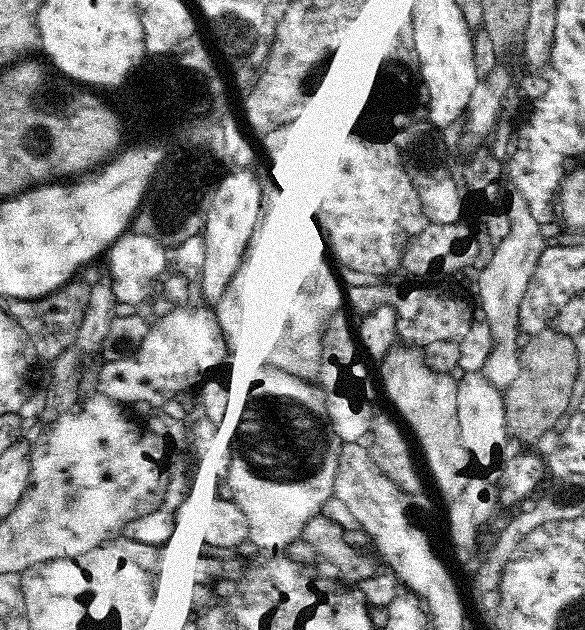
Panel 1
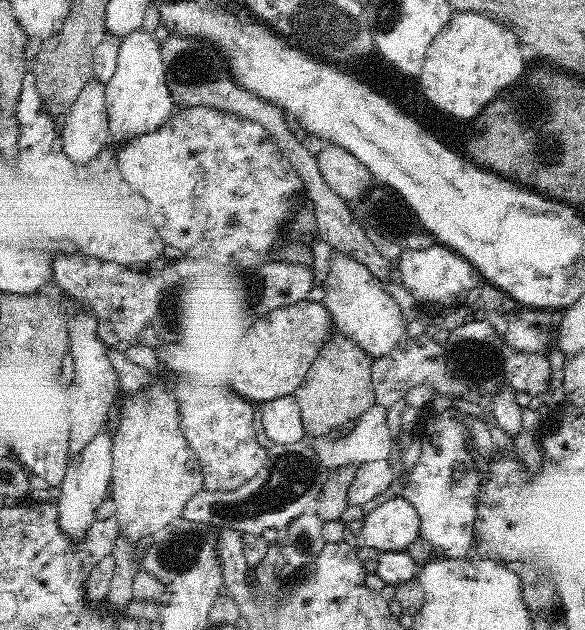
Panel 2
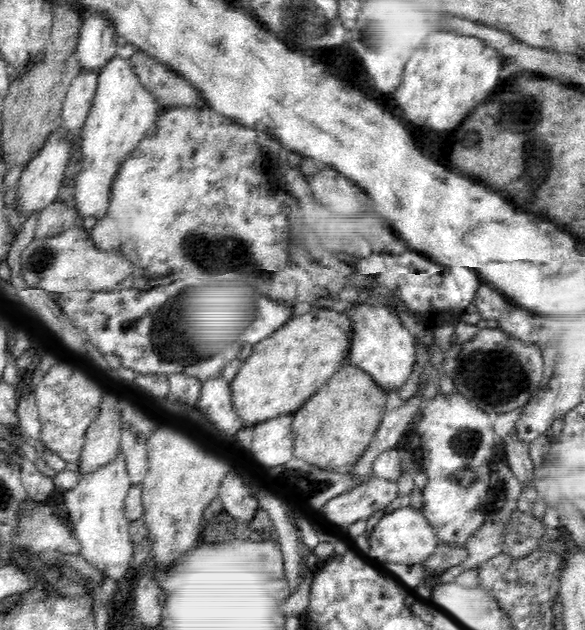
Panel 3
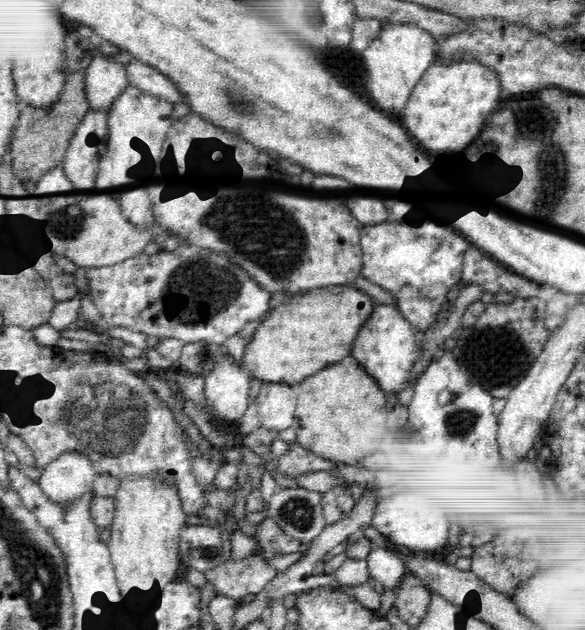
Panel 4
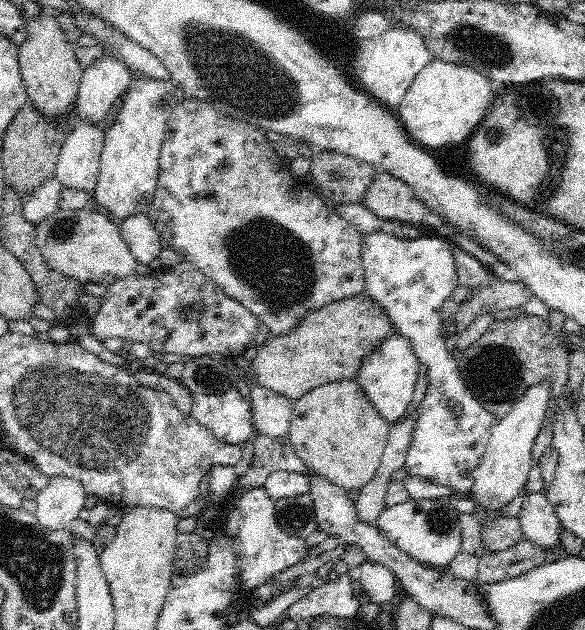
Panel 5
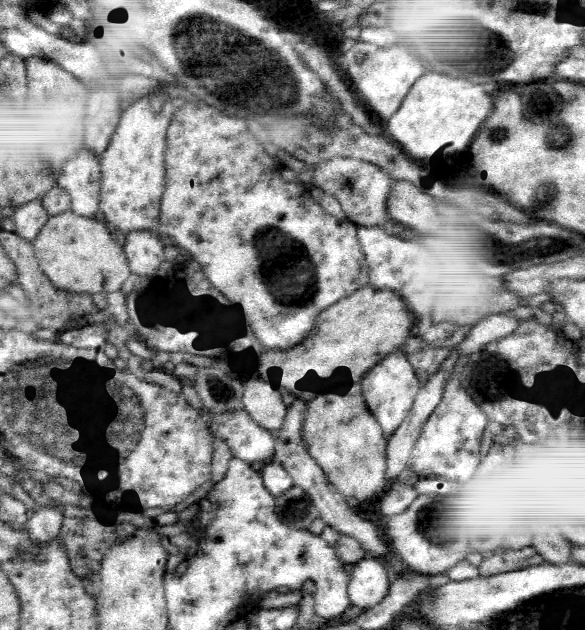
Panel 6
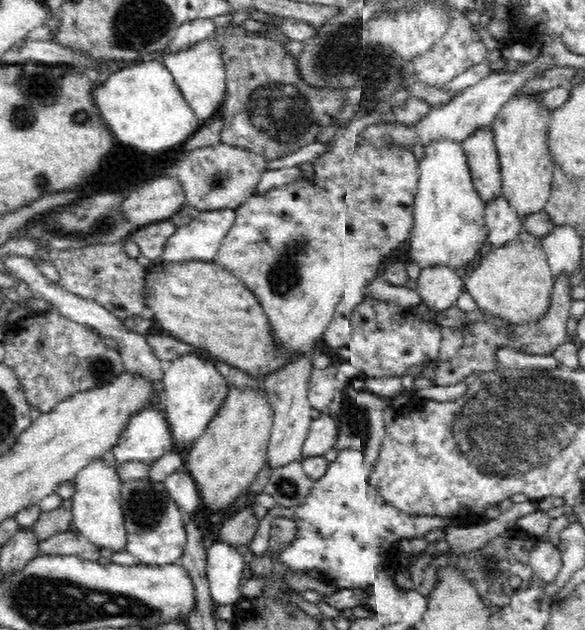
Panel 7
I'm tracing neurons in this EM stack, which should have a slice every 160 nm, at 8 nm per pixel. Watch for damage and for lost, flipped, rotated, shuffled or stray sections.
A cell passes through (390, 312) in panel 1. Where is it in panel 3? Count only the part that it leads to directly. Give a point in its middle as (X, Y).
(215, 397)

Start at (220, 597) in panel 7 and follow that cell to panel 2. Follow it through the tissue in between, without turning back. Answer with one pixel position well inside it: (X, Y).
(396, 568)

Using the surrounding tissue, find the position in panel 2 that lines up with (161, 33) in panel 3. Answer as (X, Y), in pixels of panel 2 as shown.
(177, 27)

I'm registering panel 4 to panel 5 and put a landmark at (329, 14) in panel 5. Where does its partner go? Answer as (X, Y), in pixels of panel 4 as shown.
(327, 27)

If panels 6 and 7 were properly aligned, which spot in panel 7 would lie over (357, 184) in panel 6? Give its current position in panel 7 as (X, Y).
(227, 169)

